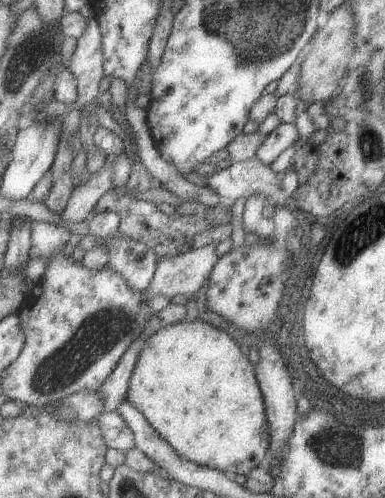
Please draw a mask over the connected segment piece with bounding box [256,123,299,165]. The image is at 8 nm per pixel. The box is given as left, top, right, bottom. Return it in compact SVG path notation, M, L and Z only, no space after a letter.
M280 123L279 126L267 134L267 138L257 150L256 156L261 159L261 162L269 165L271 162L275 162L289 146L295 146L297 140L299 140L297 125Z

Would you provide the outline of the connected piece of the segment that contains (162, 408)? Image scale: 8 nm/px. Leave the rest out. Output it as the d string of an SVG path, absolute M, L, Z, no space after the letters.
M200 318L193 321L183 321L173 324L173 326L164 325L159 328L143 346L139 354L139 362L135 366L133 376L131 376L128 399L133 406L136 406L151 423L151 426L159 432L160 437L166 440L179 453L181 458L205 465L213 469L220 470L230 476L243 474L247 476L250 471L262 465L266 465L269 457L269 446L271 446L271 434L269 434L269 420L267 420L267 405L263 390L259 384L258 371L249 360L249 356L244 351L244 344L238 335L233 335L225 330L215 328L213 324L208 324Z

